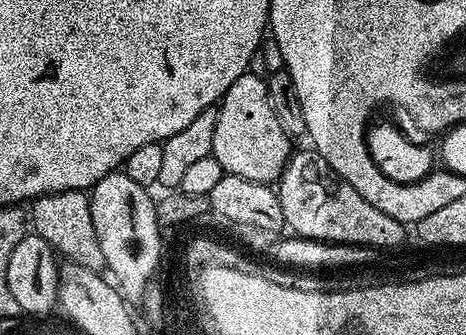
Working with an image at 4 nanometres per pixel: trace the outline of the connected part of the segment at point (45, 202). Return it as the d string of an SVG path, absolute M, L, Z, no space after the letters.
M84 190L47 193L36 197L29 205L30 228L45 243L49 243L60 258L89 267L89 271L100 272L105 266L105 255L101 255L101 243L97 243L97 231L93 231L91 198Z

